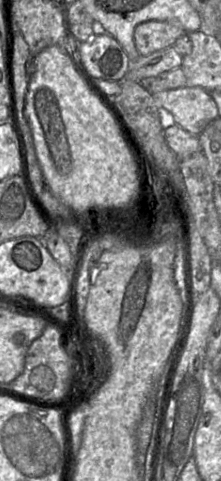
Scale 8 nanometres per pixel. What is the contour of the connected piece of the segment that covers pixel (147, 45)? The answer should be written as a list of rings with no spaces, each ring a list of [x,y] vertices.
[[[149,20],[138,24],[133,33],[134,43],[140,55],[173,46],[183,34],[188,34],[180,24],[167,21]]]

